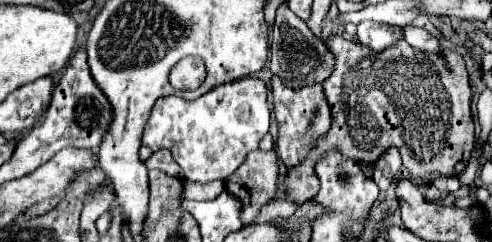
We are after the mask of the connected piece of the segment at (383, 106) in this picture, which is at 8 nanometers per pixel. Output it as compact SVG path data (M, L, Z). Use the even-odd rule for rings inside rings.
M344 37L328 39L328 49L336 57L334 73L324 81L324 93L332 109L332 127L326 135L322 135L322 139L318 139L316 147L310 149L298 167L290 167L286 179L282 181L282 189L288 193L286 201L300 209L302 203L316 197L320 183L314 173L314 159L318 159L318 155L326 153L330 147L338 147L354 161L374 163L382 151L394 145L400 149L402 163L412 175L436 173L440 177L458 177L466 169L476 135L470 115L470 79L458 51L442 49L442 53L426 53L410 47L406 41L398 41L376 53L366 45L346 41Z

